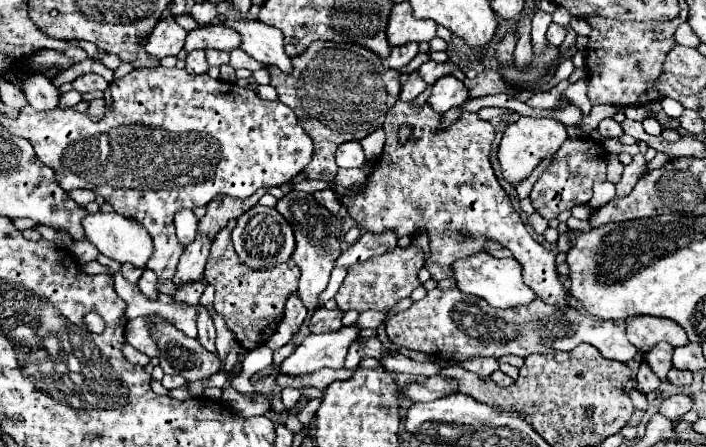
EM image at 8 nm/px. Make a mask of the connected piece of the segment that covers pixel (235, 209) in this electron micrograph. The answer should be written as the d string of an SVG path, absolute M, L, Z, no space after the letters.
M261 188L252 197L240 199L240 201L230 199L230 197L218 197L216 201L212 201L208 205L208 213L200 219L198 233L206 235L206 237L216 237L218 231L222 231L230 219L238 219L242 213L252 209L264 193L266 193L266 189Z

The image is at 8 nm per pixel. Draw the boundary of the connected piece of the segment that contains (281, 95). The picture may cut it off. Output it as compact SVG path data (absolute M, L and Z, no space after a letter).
M314 41L306 49L306 53L292 59L292 65L294 65L294 71L290 75L280 73L280 69L276 69L276 67L266 67L272 75L270 85L278 91L278 99L298 115L302 129L314 141L314 157L306 169L308 177L320 179L320 181L332 181L338 171L336 161L334 161L334 153L336 153L338 145L342 145L346 141L360 141L366 135L370 135L372 131L382 127L386 113L398 101L400 87L402 87L400 73L394 69L384 69L382 59L364 47L344 45L344 43L328 45L328 41Z

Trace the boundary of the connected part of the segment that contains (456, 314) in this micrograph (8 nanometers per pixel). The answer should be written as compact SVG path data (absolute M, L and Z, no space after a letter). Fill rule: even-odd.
M432 289L426 293L424 299L414 301L406 311L396 313L386 323L388 339L404 349L422 351L426 355L432 355L434 359L468 359L468 357L504 357L504 355L518 355L528 357L532 353L548 353L548 351L572 351L574 347L588 343L594 345L606 359L628 363L636 357L634 345L626 339L624 333L624 321L600 321L592 319L588 315L582 315L574 307L556 307L548 305L542 299L534 299L528 305L518 305L514 309L496 309L490 307L484 299L472 297L466 293L460 293L458 289Z

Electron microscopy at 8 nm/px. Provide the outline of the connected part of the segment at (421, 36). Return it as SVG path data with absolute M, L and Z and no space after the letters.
M402 1L394 5L388 21L388 43L392 47L400 47L406 43L422 43L432 41L436 37L436 23L434 21L418 21L412 15L412 5Z

